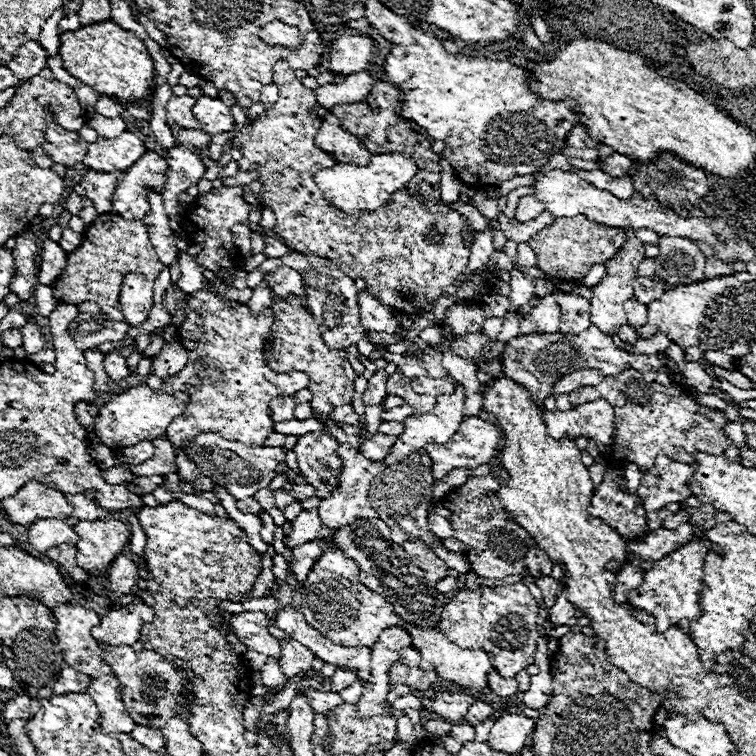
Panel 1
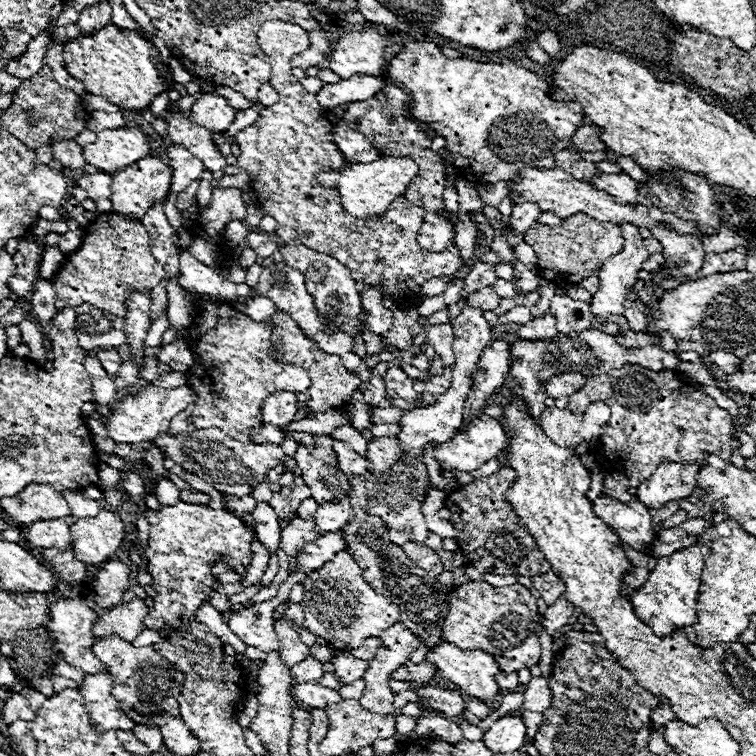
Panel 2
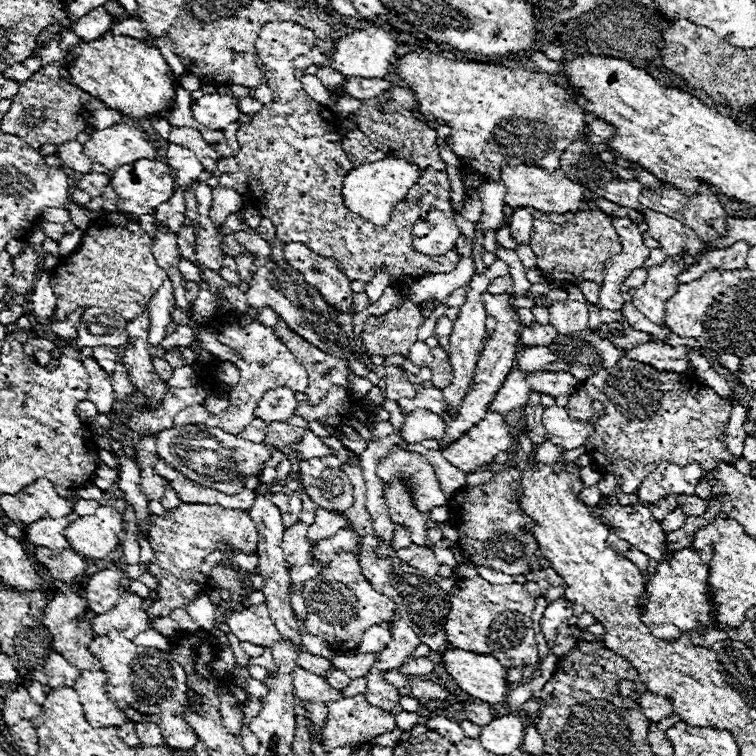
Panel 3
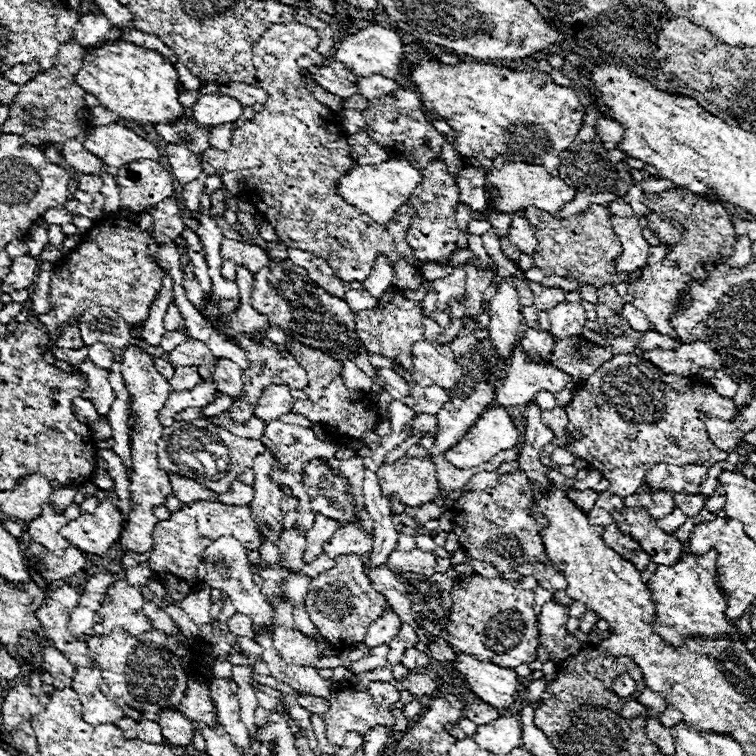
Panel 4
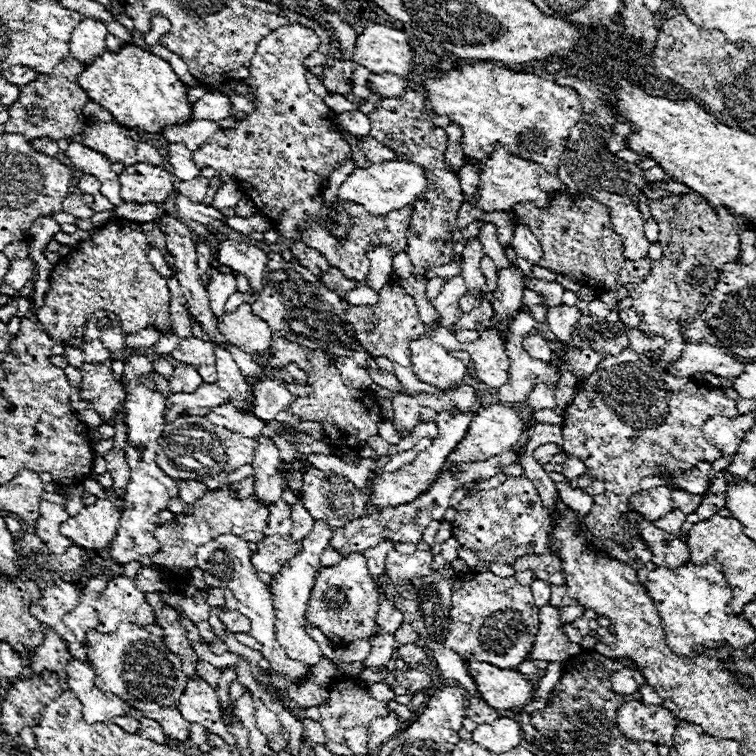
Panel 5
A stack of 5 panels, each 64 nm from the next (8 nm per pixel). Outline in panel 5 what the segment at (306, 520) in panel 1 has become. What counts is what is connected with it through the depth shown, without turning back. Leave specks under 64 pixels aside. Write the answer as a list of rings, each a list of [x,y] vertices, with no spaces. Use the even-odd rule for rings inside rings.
[[[266,536],[260,544],[258,550],[252,554],[252,564],[258,572],[276,574],[280,566],[284,566],[292,556],[300,552],[300,542],[292,542],[290,536]]]

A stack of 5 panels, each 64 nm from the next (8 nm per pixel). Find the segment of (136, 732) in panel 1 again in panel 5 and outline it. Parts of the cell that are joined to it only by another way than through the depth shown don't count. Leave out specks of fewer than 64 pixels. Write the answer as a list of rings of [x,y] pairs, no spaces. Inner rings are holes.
[[[140,718],[140,728],[138,728],[138,734],[148,738],[148,740],[156,740],[156,744],[164,744],[166,742],[166,736],[160,728],[160,724],[156,724],[156,720],[150,720],[150,718]]]

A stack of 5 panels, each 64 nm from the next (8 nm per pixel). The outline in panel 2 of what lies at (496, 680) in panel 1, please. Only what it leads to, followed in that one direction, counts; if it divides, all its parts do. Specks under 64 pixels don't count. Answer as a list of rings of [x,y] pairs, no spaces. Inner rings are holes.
[[[512,672],[512,674],[498,674],[496,676],[496,680],[498,680],[498,684],[500,684],[500,688],[506,692],[506,690],[514,690],[514,688],[518,688],[518,674],[516,672]]]

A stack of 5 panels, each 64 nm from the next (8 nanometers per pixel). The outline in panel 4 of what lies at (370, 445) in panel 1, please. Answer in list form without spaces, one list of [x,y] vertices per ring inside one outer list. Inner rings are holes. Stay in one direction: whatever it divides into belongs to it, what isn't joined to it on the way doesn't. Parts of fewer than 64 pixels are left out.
[[[400,458],[376,472],[384,498],[396,496],[406,506],[418,506],[438,496],[436,464],[430,458]]]

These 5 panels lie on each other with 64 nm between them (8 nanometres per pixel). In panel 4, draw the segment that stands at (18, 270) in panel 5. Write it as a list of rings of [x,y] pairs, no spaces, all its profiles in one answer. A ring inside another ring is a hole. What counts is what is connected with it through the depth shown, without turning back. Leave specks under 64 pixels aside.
[[[30,254],[14,258],[10,266],[10,274],[4,278],[6,284],[14,290],[30,288],[36,282],[36,272],[38,272],[38,260],[34,260]]]

